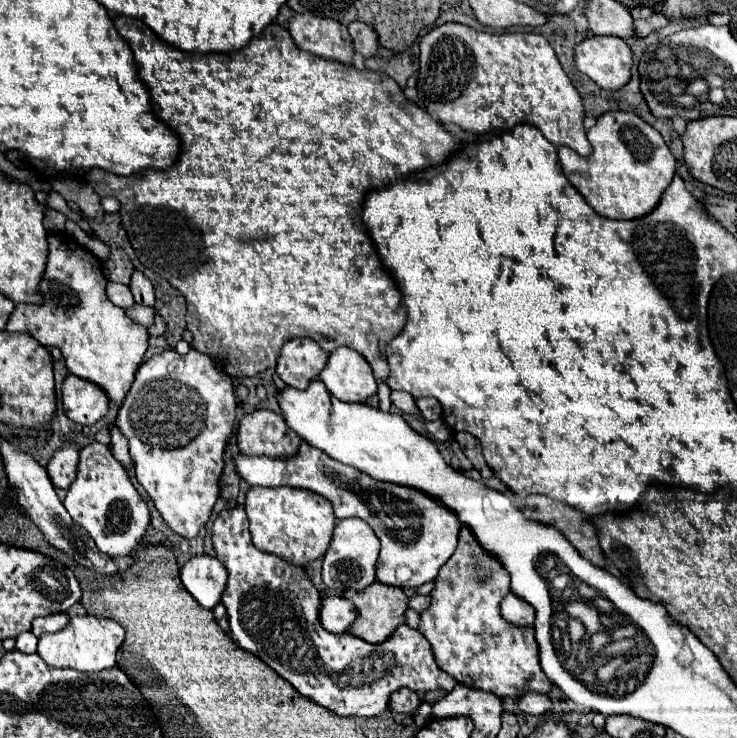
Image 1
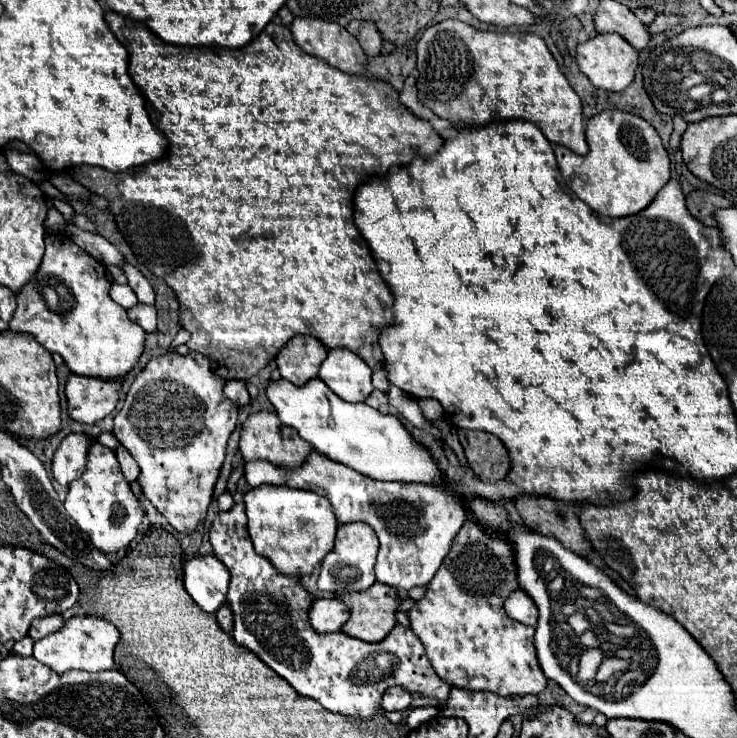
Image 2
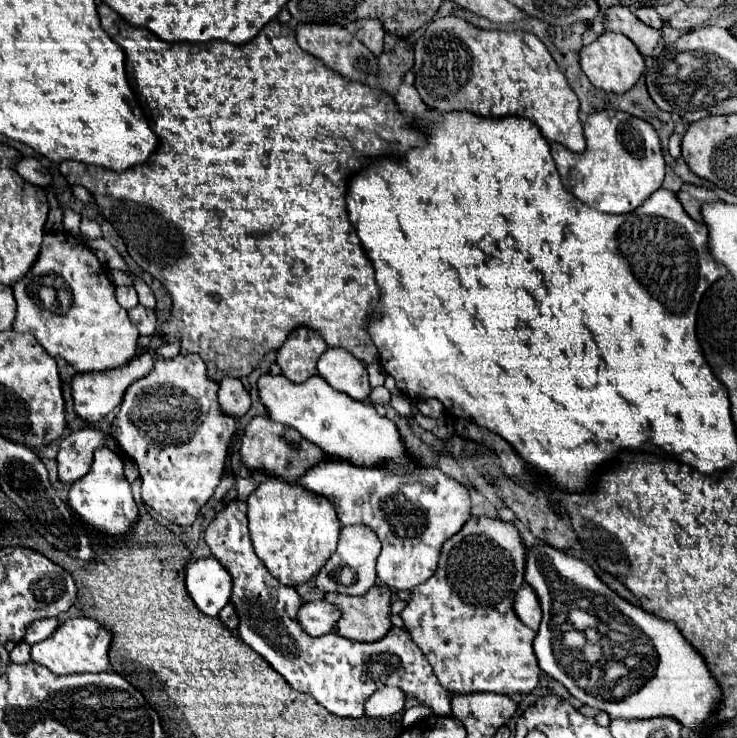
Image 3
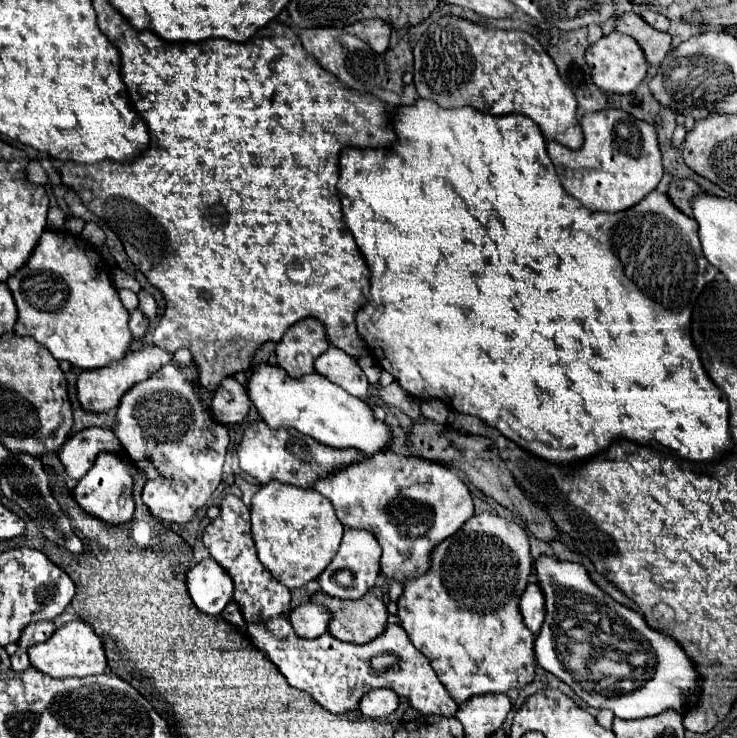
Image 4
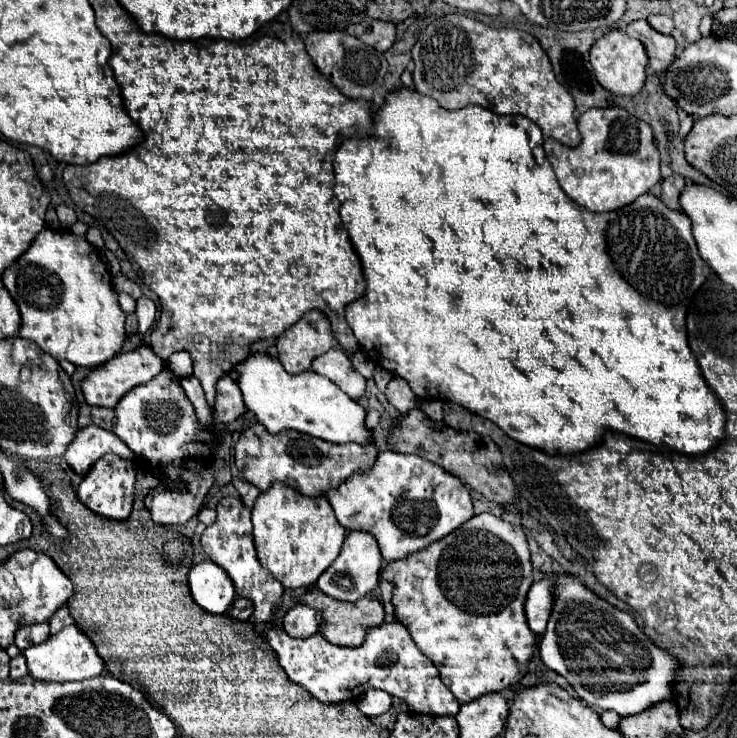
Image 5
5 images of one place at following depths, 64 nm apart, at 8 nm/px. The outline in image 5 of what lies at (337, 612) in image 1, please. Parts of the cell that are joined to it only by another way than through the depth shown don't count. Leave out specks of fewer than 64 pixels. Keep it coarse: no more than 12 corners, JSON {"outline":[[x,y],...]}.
{"outline":[[292,606],[282,628],[294,638],[316,634],[320,612],[310,606]]}

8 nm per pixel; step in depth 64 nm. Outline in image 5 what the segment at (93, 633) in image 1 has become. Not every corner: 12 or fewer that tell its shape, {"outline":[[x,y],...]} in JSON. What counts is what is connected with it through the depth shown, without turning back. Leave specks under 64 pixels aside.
{"outline":[[62,628],[26,648],[40,682],[86,680],[104,672],[92,642]]}

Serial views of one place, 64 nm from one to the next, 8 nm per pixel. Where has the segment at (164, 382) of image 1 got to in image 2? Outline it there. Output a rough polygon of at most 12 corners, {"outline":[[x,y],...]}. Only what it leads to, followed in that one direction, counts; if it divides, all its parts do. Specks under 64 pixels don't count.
{"outline":[[206,356],[142,368],[112,434],[178,532],[206,518],[238,410]]}

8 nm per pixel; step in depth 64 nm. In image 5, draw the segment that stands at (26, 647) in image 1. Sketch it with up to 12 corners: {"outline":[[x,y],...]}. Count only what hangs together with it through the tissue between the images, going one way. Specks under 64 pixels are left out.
{"outline":[[24,656],[10,660],[10,678],[20,680],[28,674]]}

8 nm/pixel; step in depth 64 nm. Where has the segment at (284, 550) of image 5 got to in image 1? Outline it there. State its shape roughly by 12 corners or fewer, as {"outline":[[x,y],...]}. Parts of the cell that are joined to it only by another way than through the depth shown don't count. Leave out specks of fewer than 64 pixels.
{"outline":[[288,486],[248,490],[254,546],[306,568],[336,526],[332,504]]}

